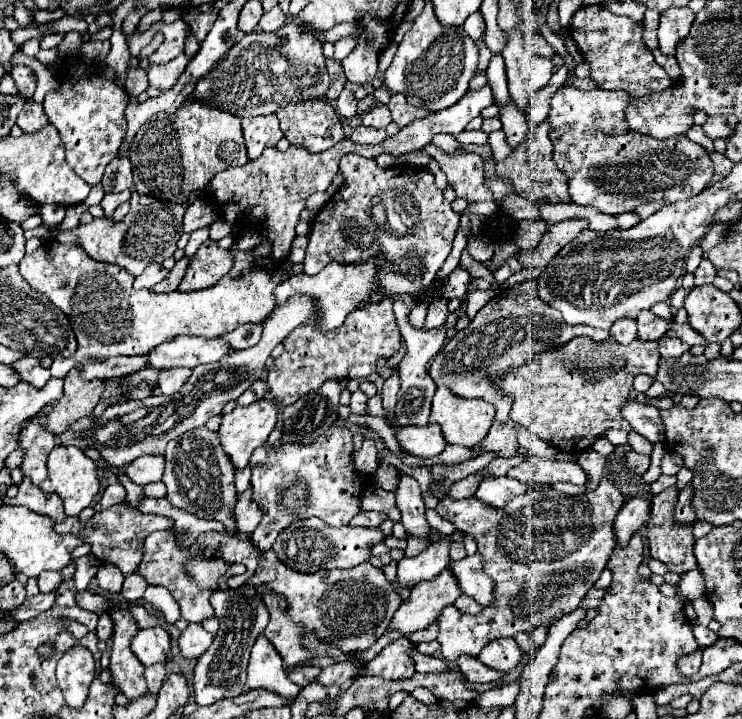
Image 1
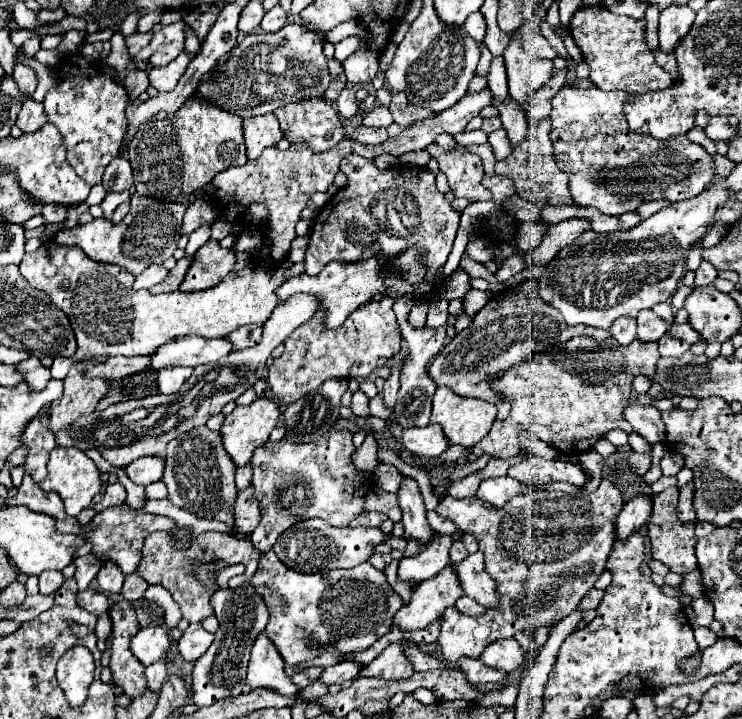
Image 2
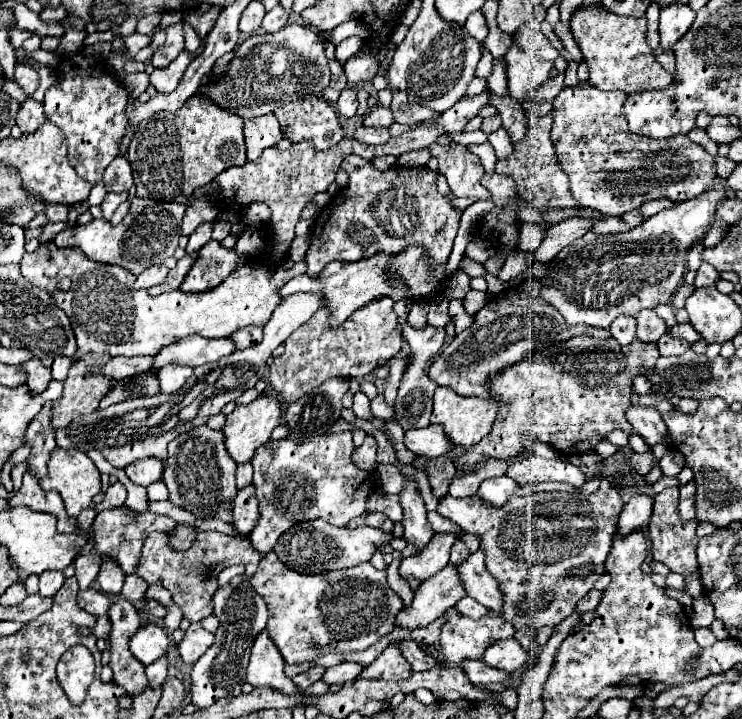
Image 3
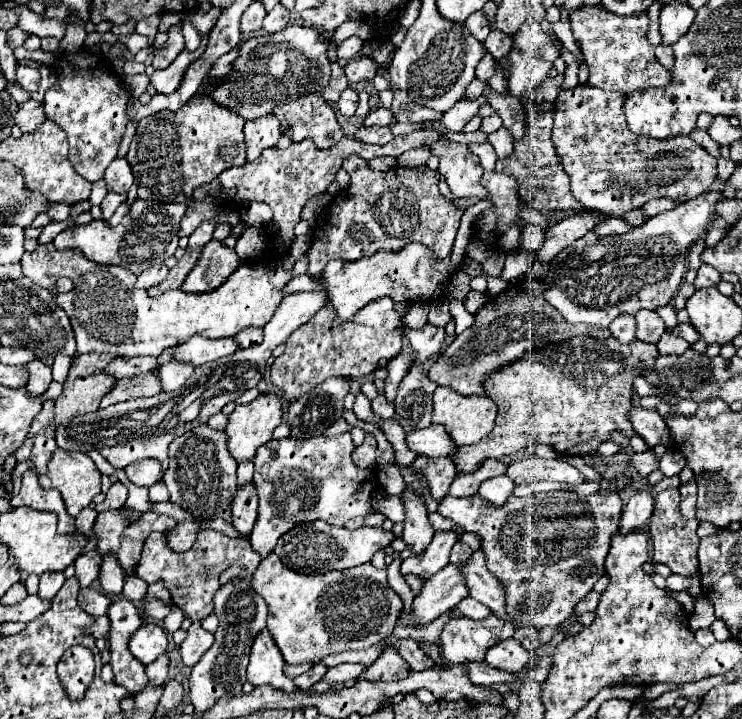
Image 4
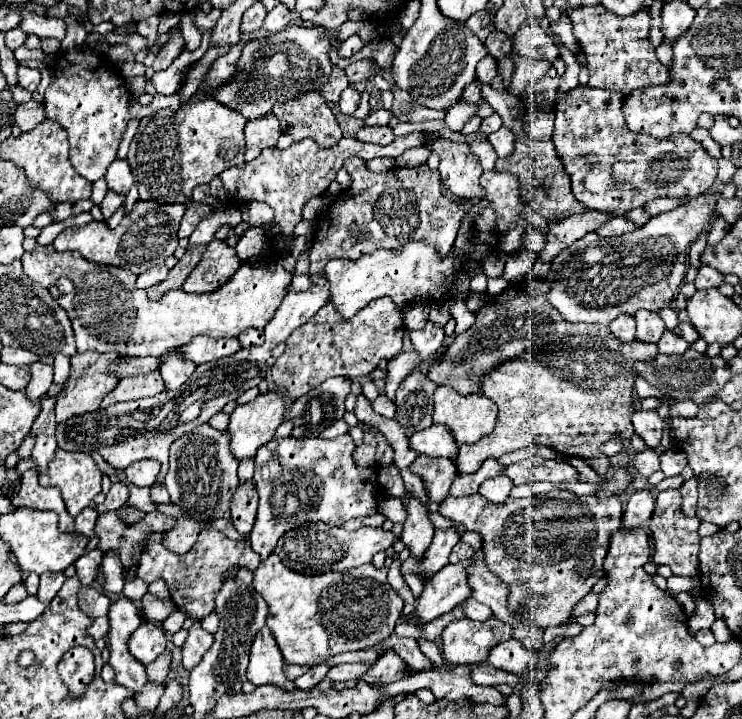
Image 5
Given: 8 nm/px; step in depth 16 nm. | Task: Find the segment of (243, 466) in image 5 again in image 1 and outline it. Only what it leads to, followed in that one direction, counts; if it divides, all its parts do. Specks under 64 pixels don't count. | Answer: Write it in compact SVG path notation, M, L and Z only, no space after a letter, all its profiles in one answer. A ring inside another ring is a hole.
M250 466L236 472L236 494L250 488Z

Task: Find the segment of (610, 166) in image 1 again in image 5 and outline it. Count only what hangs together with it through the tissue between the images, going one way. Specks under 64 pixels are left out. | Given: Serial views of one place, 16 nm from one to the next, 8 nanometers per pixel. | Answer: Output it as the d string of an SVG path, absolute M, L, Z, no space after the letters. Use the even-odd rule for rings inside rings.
M578 86L554 104L554 146L572 180L572 194L592 210L622 216L652 198L696 198L710 190L718 162L688 134L656 140L638 136L624 124L620 92Z

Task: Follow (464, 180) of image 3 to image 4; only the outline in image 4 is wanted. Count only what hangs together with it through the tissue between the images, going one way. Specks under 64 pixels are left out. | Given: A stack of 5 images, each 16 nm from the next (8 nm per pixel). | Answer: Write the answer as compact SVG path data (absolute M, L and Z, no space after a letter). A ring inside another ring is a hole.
M434 142L430 146L430 152L438 156L440 166L438 172L446 178L452 194L474 198L474 200L486 200L488 190L480 184L480 178L484 174L478 156L474 156L468 146L464 144L442 144Z

